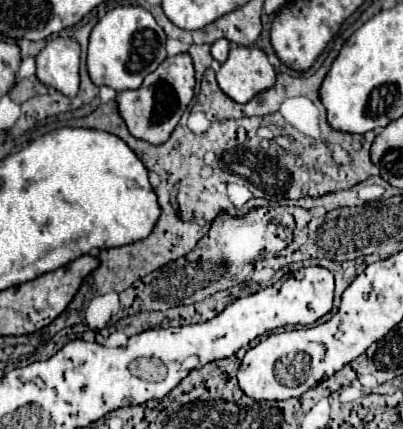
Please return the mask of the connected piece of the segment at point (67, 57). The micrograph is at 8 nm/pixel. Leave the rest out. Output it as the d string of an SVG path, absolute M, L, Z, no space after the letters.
M72 38L50 40L36 56L36 76L42 84L54 86L68 98L78 92L80 46Z

